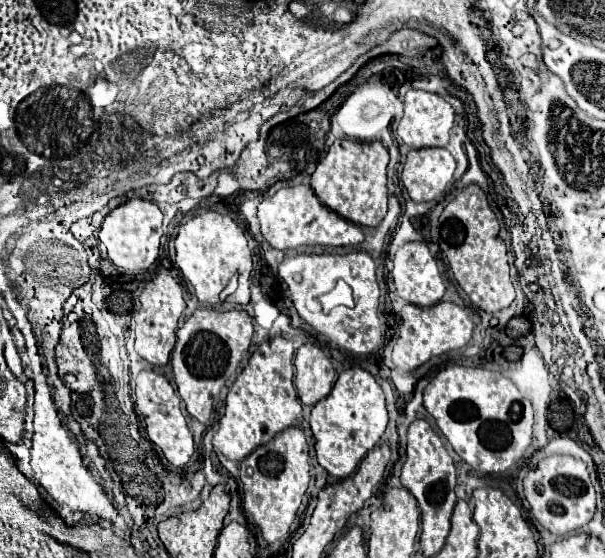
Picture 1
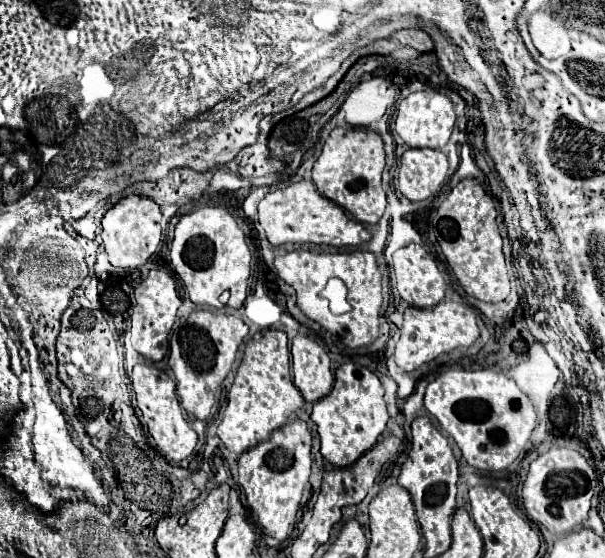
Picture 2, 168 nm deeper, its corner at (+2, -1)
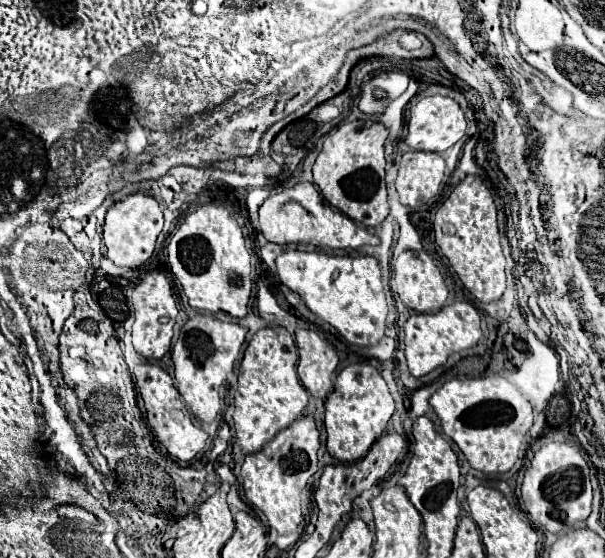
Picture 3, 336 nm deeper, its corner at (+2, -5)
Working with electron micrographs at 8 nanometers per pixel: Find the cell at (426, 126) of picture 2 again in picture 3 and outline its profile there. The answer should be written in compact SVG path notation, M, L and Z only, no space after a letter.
M443 95L423 97L415 105L411 105L409 113L411 115L407 121L405 143L411 149L441 153L441 151L449 149L451 145L455 145L465 135L465 115L463 115L461 107L451 97L443 97Z

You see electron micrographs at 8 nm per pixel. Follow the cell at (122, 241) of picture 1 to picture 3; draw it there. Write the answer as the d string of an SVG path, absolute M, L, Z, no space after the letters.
M135 193L129 195L123 201L117 201L105 217L105 225L103 225L103 241L107 247L107 257L117 265L117 267L141 267L155 249L155 241L157 235L163 229L163 211L159 209L159 203L145 195L145 193Z

